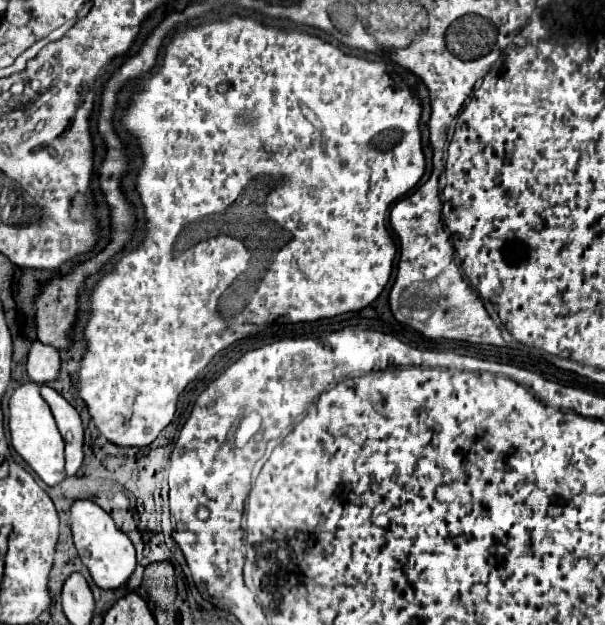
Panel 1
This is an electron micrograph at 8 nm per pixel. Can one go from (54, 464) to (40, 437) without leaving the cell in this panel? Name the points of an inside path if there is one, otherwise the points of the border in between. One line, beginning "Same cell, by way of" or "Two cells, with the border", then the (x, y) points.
Same cell, by way of (44, 451)

